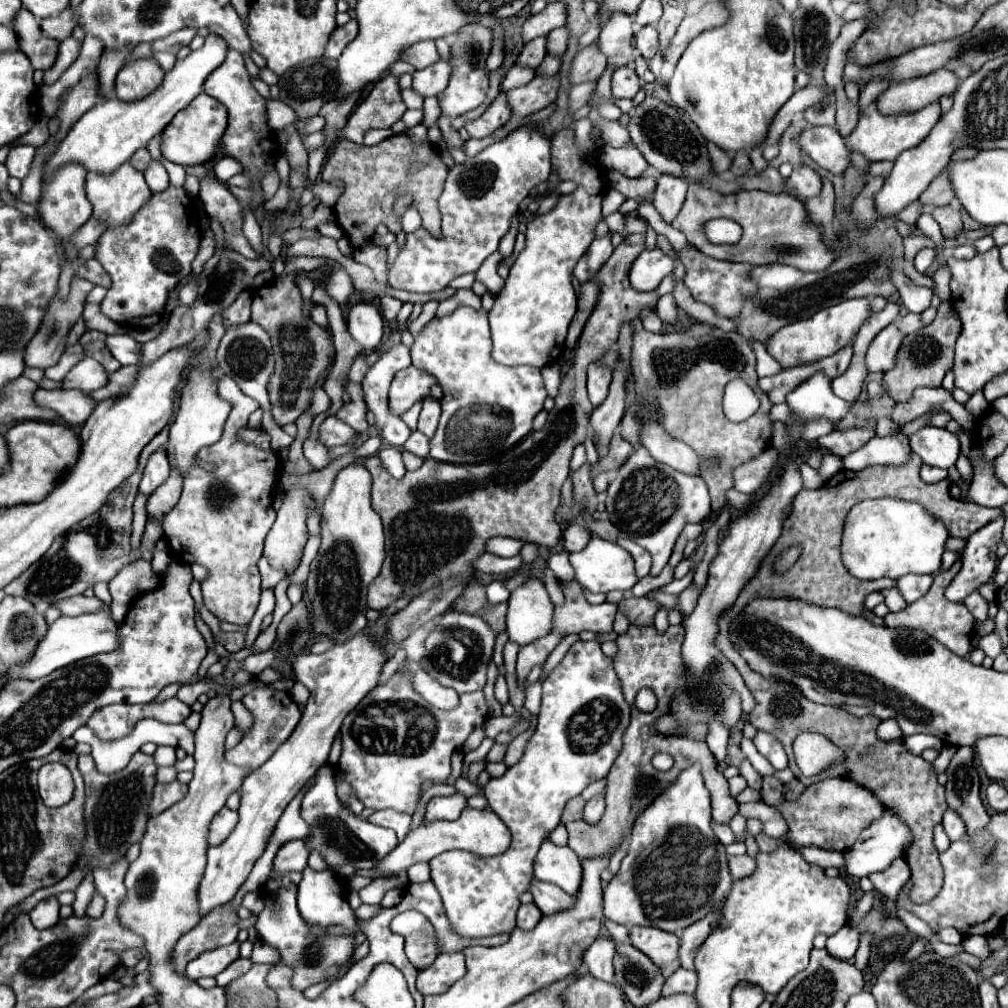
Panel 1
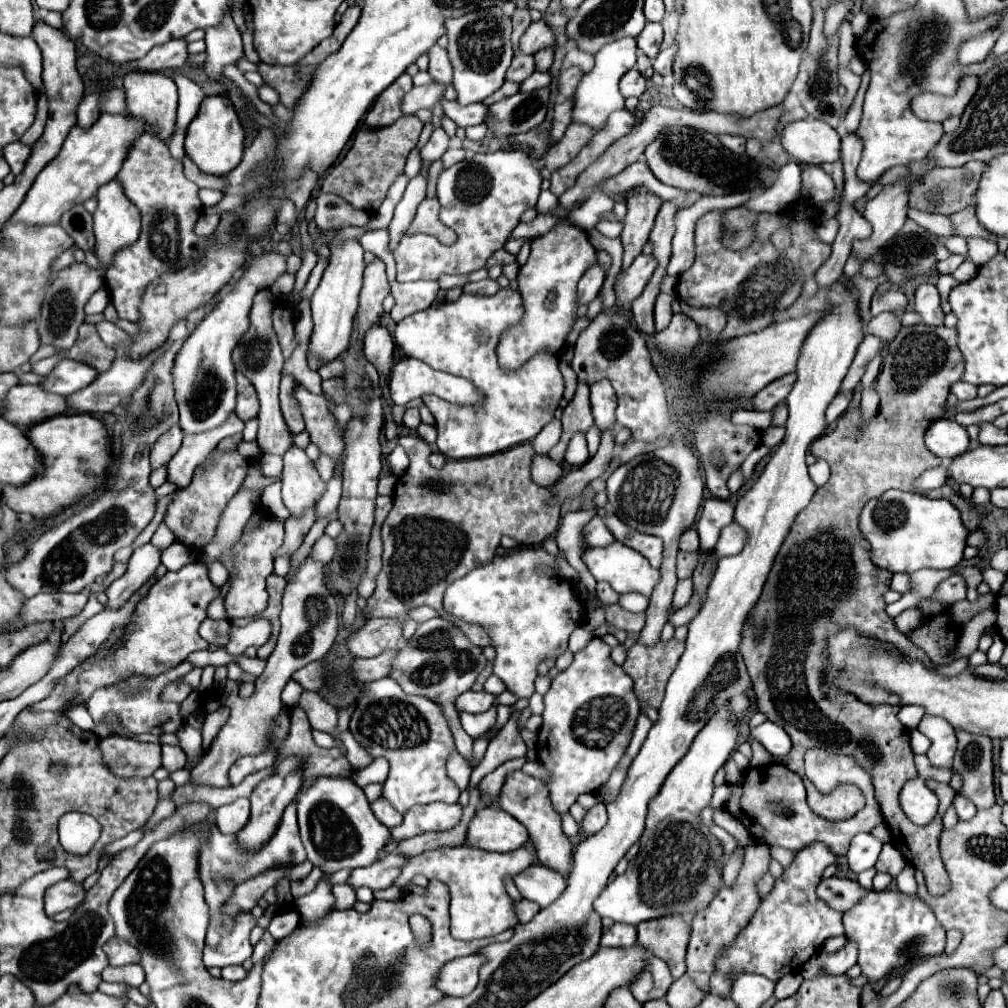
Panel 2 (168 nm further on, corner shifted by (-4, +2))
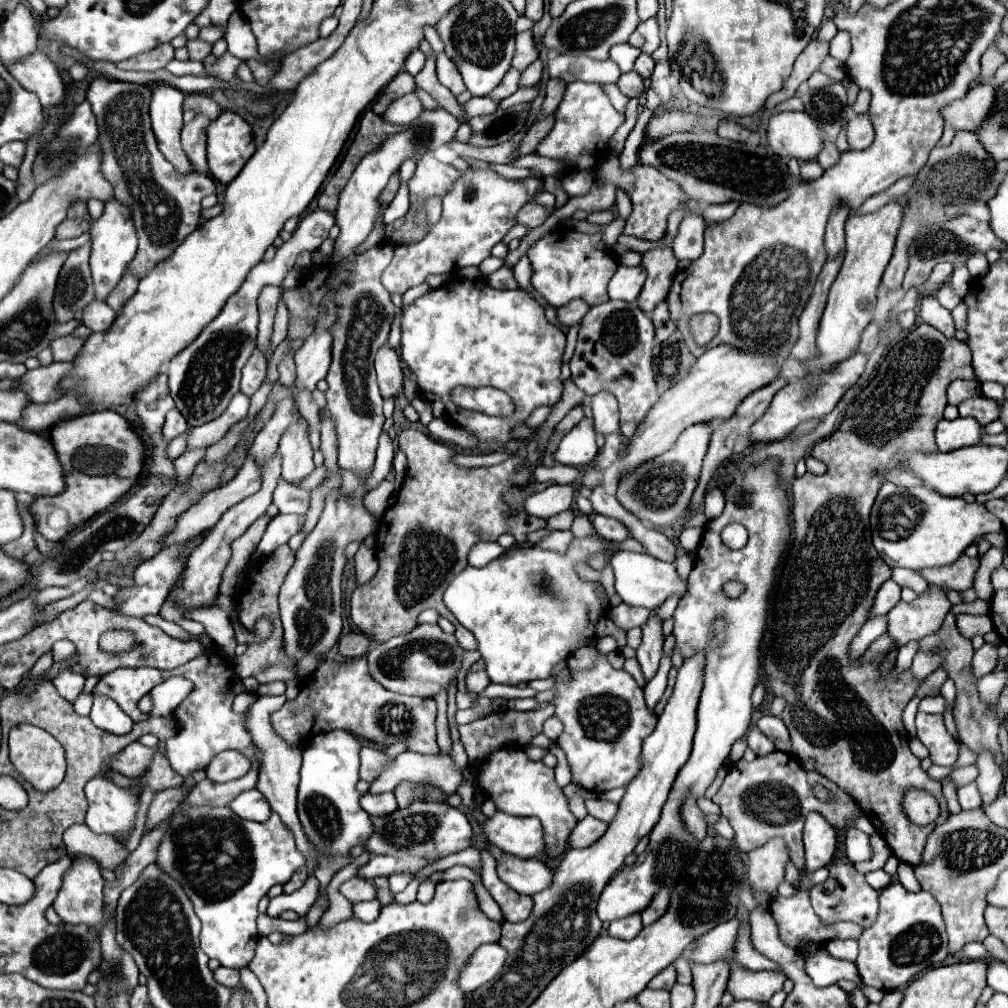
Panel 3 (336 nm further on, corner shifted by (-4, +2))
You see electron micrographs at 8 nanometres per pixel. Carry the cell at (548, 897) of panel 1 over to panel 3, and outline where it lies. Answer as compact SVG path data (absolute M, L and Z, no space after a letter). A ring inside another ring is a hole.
M511 854L501 856L501 860L497 862L497 874L509 888L527 896L545 890L553 878L553 874L543 862L535 858L523 860Z

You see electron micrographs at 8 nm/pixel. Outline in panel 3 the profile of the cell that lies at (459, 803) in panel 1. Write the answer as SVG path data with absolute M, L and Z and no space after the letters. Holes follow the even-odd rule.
M415 800L407 808L399 808L387 816L373 816L373 834L367 838L367 852L385 856L419 856L429 862L445 858L449 854L467 850L471 846L471 822L459 810L445 802Z

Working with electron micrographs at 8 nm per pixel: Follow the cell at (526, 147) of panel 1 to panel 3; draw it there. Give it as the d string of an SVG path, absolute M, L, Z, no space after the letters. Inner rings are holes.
M469 168L443 198L441 220L415 244L395 248L391 264L383 272L383 286L391 294L403 294L411 286L425 282L429 274L447 274L465 266L479 266L491 248L513 228L515 214L529 202L525 188L517 180L507 180L493 170Z

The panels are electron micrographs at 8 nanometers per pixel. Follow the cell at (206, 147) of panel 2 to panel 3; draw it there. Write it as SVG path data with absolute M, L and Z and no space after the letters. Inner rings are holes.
M223 110L207 128L207 164L213 178L229 184L255 152L251 126L235 112Z

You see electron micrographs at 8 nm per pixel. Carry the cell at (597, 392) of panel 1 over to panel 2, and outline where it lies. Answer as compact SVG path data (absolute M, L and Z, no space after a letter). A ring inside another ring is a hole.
M599 380L591 384L591 406L593 406L593 418L599 428L613 428L615 424L615 390L611 388L609 380Z

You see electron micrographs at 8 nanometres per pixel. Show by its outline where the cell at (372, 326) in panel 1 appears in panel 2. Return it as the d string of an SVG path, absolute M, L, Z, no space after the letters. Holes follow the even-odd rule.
M375 324L375 328L365 332L365 336L363 336L363 354L377 368L377 372L387 374L391 370L393 350L395 350L395 342L389 336L385 326Z

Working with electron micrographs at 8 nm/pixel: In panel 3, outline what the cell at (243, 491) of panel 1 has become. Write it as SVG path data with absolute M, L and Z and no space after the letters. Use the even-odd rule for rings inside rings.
M255 350L243 368L241 392L247 396L253 396L257 392L257 388L261 386L261 382L265 380L265 376L267 376L267 360L265 360L263 352Z

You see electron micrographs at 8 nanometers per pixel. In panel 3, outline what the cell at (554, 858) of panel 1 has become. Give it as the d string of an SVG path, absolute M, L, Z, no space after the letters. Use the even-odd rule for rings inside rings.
M507 744L503 748L493 750L485 758L485 762L479 766L477 780L483 792L495 802L497 810L511 816L539 816L539 820L545 826L547 854L557 858L563 852L567 844L567 836L575 828L577 818L569 812L567 798L563 790L555 784L553 768L547 768L543 762L529 760L523 746Z

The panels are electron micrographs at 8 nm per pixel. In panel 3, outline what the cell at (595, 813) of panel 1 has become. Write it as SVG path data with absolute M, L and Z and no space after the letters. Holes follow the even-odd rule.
M585 816L575 830L569 836L569 846L571 848L589 848L595 840L599 840L603 836L603 822L593 818L593 816Z

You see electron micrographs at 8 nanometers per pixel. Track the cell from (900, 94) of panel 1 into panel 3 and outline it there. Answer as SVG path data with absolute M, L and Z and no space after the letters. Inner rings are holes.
M981 84L967 92L965 98L951 102L943 108L945 124L955 130L975 132L983 126L983 120L991 116L991 108L995 106L995 88L991 84Z

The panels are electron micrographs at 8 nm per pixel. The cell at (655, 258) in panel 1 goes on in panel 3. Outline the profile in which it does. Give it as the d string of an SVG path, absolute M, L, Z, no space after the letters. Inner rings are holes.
M621 264L609 282L609 298L633 302L637 300L643 282L645 282L645 270L641 266L629 268Z

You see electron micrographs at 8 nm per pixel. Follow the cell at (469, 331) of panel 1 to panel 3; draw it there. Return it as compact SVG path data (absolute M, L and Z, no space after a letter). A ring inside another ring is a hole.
M459 280L439 288L431 288L427 294L419 296L413 304L403 308L401 314L401 360L409 366L411 374L419 384L419 392L425 400L441 400L447 408L447 416L457 422L457 426L473 432L477 436L479 450L499 450L507 440L511 440L511 428L523 424L527 416L537 406L553 406L563 394L561 384L561 356L565 348L565 332L555 324L547 322L543 306L531 298L525 290L495 290L485 284L487 280ZM457 386L481 388L493 386L507 392L515 402L515 412L511 416L487 416L475 410L465 410L451 402L451 390Z

